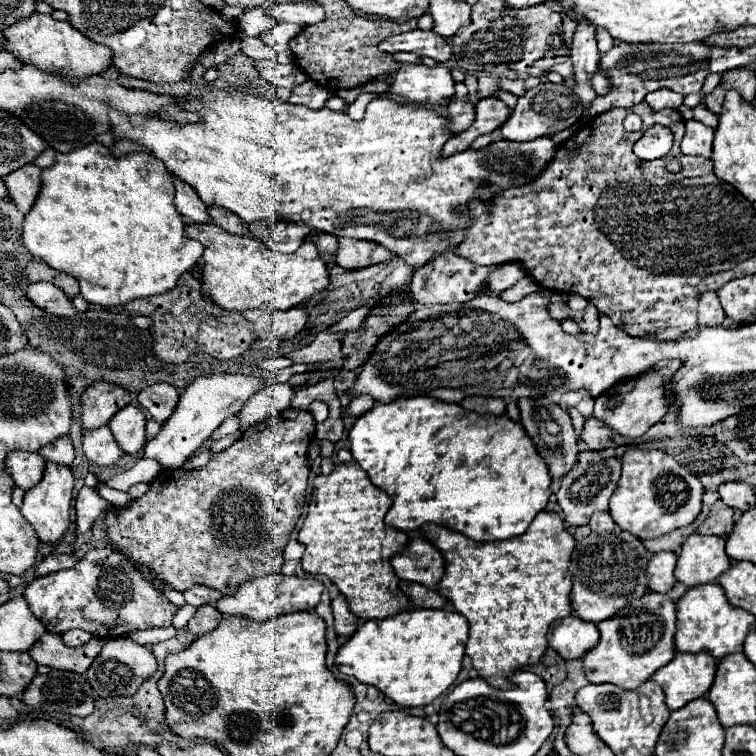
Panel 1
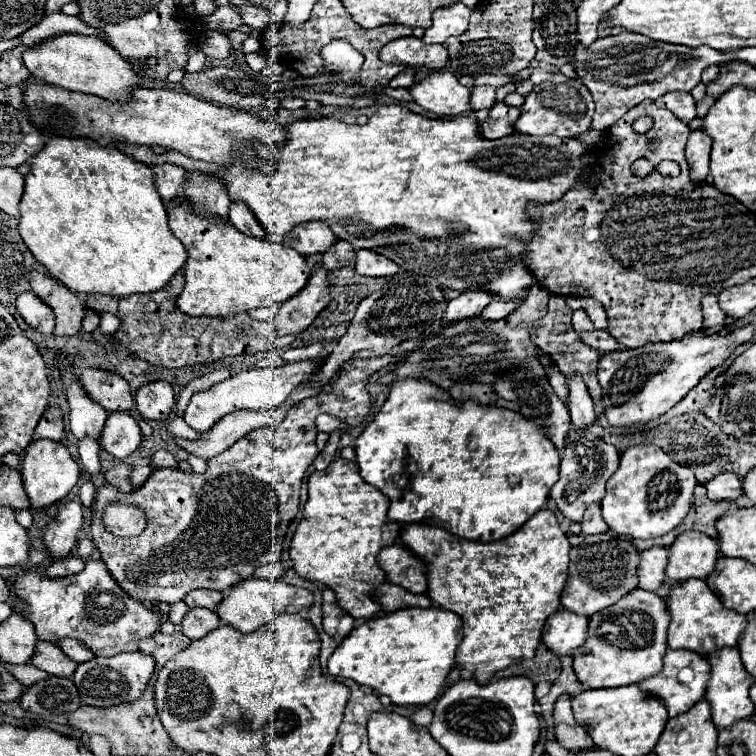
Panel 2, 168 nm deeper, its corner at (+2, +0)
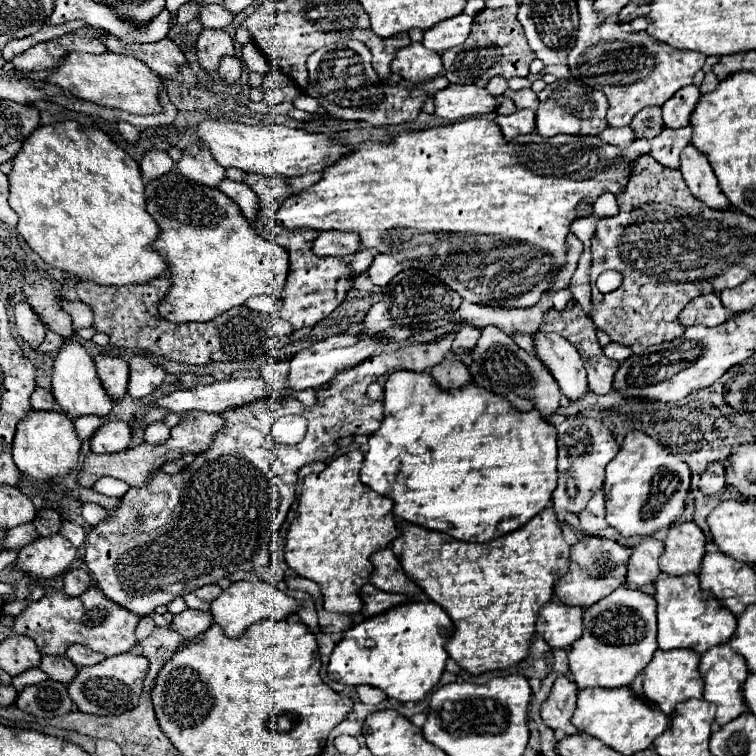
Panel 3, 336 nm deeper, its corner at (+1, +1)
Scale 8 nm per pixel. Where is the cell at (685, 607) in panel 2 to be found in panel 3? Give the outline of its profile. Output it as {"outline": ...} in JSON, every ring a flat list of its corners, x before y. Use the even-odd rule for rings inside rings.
{"outline":[[660,574,654,586,656,586,654,598,658,602,656,614,658,614,658,648,660,650,690,648,702,654,708,648,724,644,732,638,736,630,736,616,728,612,728,608,724,608,720,600,702,594,696,574,682,574,682,576]]}

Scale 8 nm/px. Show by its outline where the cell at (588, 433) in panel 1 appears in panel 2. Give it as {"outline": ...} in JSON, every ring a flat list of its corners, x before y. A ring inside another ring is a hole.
{"outline":[[573,377,569,383,569,413,571,421,577,429,589,427,597,421,597,413,593,409,591,395,587,393,587,387,581,377]]}

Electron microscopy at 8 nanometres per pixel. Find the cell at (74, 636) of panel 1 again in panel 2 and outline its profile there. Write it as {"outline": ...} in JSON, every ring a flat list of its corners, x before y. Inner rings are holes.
{"outline":[[71,637,61,639,61,641,59,641,59,647,63,649,63,653,65,653,67,657,71,657,71,659,73,659,73,661,77,661,77,663,89,661,89,659,93,659,93,655,95,655,87,645,83,645,81,641,71,639]]}

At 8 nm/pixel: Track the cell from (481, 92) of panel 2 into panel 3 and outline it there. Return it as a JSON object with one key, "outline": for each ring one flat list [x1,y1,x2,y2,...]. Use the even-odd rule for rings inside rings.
{"outline":[[496,76,496,78,492,78,492,80,488,82,486,90,488,90,488,92,492,92,492,96,502,96,502,94,508,90,508,80,506,80,506,78]]}

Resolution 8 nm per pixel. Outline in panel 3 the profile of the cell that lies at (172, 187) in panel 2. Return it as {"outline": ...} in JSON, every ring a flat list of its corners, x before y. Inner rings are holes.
{"outline":[[152,148,152,150,148,150,148,152,142,156,142,160,140,160,142,180,148,182,148,180,152,180,152,178,156,178,156,176,162,176,164,172,170,172,172,166,174,166,174,162,172,162,172,158,168,156,166,150,156,150,156,148]]}

